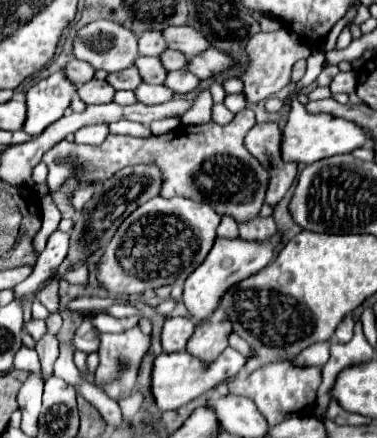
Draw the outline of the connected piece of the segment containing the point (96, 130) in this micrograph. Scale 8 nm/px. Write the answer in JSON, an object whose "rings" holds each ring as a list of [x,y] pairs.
{"rings":[[[86,126],[75,132],[75,142],[101,144],[108,134],[107,126]]]}

